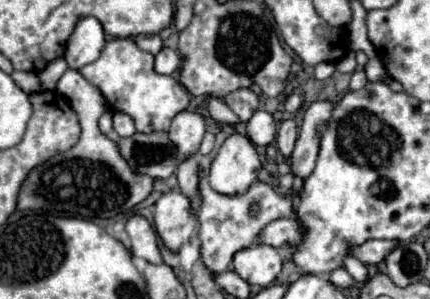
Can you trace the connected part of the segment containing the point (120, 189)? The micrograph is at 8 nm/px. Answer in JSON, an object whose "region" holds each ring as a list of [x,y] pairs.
{"region":[[[71,68],[59,78],[57,92],[63,94],[79,114],[81,138],[71,150],[53,156],[27,176],[19,192],[17,208],[55,210],[59,214],[67,212],[81,218],[113,218],[143,202],[153,190],[153,178],[133,172],[129,164],[125,164],[117,142],[99,130],[99,118],[109,110],[109,104],[101,92],[97,92],[97,88],[93,88],[81,72]]]}

